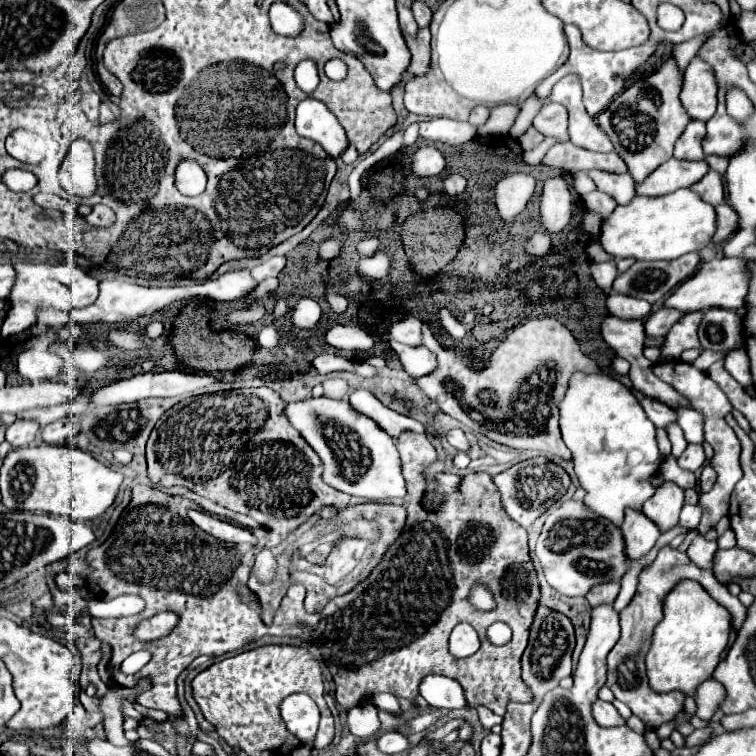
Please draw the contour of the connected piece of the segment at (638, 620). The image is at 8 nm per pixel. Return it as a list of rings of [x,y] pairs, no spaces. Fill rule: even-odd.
[[[670,545],[662,547],[658,551],[658,557],[656,561],[644,569],[640,573],[640,583],[638,583],[638,591],[632,599],[632,603],[620,613],[620,629],[622,629],[622,635],[618,639],[618,643],[614,645],[614,649],[608,653],[608,681],[606,685],[610,687],[610,691],[614,693],[614,697],[622,703],[626,703],[632,713],[636,717],[642,719],[642,723],[646,727],[652,727],[652,729],[658,729],[662,723],[668,723],[674,719],[674,715],[682,709],[682,699],[684,699],[684,693],[680,691],[672,691],[672,693],[656,693],[650,689],[648,685],[648,677],[646,677],[646,671],[644,671],[644,655],[650,647],[650,637],[652,637],[652,631],[654,627],[660,623],[662,619],[662,603],[664,603],[664,595],[680,581],[680,579],[694,579],[698,581],[700,585],[706,587],[706,591],[720,603],[724,605],[730,613],[732,613],[733,626],[736,631],[742,627],[744,623],[744,617],[746,617],[746,607],[738,601],[738,597],[730,595],[726,585],[722,585],[714,575],[712,571],[706,571],[706,569],[700,569],[696,567],[686,553],[680,553],[678,549],[672,549]]]

